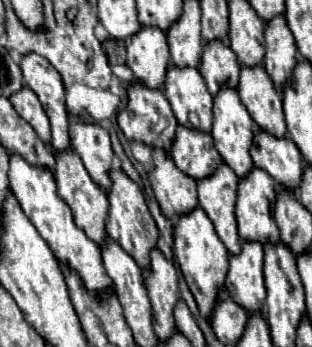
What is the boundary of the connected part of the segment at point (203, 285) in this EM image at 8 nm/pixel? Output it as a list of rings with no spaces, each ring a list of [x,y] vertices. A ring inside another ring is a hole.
[[[200,207],[178,219],[178,225],[174,227],[174,255],[176,255],[176,261],[180,263],[180,269],[186,277],[186,283],[188,283],[192,295],[196,297],[200,315],[204,319],[210,319],[210,315],[218,303],[218,293],[224,289],[230,253],[224,247],[224,243],[220,241],[220,237],[216,235],[212,221]]]

